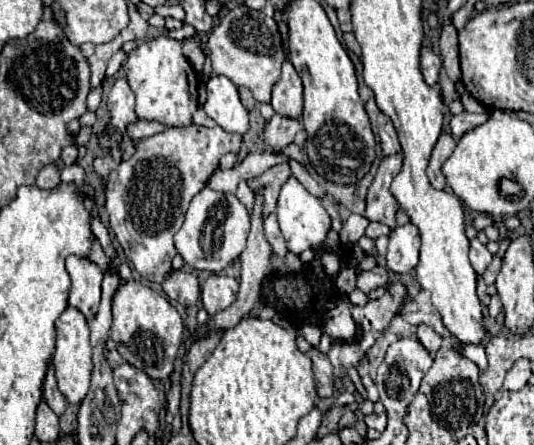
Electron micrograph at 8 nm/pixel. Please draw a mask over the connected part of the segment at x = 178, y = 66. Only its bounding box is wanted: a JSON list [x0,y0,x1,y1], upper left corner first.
[123,36,197,126]

